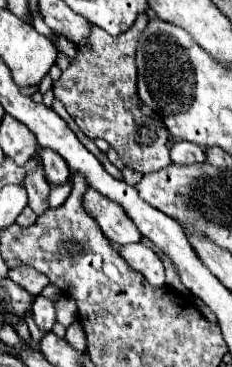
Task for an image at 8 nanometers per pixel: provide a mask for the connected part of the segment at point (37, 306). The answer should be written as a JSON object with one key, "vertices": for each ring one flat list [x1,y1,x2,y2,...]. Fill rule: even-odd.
{"vertices":[[38,295,34,299,34,321,36,325,42,329,42,331,50,331,56,323,56,307,54,307,54,301,44,297,44,295]]}

